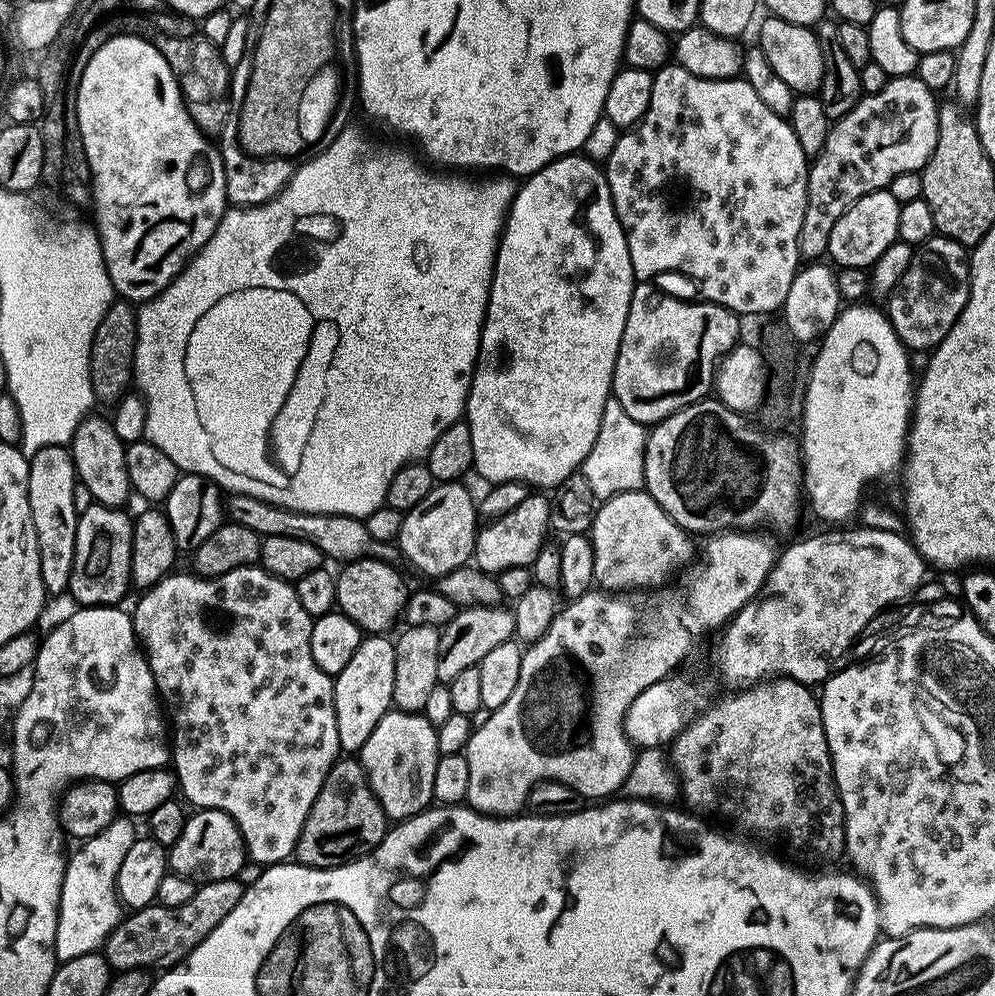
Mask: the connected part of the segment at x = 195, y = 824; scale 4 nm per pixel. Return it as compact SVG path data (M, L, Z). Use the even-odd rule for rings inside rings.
M202 808L192 813L185 819L182 826L182 834L178 838L178 842L170 845L168 852L168 867L177 876L185 876L187 880L197 882L207 882L210 880L230 880L236 877L238 870L242 870L242 866L246 863L246 849L244 839L238 830L238 826L230 818L230 814L226 814L222 810L214 810L213 808Z

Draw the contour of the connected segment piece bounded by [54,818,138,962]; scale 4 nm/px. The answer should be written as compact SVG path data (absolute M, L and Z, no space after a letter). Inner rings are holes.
M128 818L112 820L106 830L83 841L79 845L80 849L67 857L60 891L58 926L54 934L57 961L63 962L103 949L108 935L120 925L122 906L116 894L116 879L126 853L138 838L138 832L132 824L135 823Z

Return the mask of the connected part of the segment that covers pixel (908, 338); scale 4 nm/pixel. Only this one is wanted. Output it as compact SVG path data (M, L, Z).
M931 236L913 251L906 274L902 274L896 287L891 289L889 296L892 297L886 307L888 322L907 349L927 353L937 348L942 338L950 334L954 322L960 320L971 289L969 249L945 236Z

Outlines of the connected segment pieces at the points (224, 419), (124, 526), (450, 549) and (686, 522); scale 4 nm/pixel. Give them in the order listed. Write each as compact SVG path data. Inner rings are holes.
M344 132L337 140L330 141L313 160L306 161L301 168L299 165L293 171L286 187L273 200L268 200L264 204L229 207L218 222L212 237L180 271L172 285L165 292L159 292L154 299L139 305L136 319L138 334L134 384L142 393L148 407L146 422L142 426L143 435L151 444L158 446L158 450L162 450L162 454L166 454L166 458L170 458L170 462L174 462L174 466L178 466L181 473L205 476L229 493L241 492L247 496L262 498L271 504L280 505L281 508L289 508L291 512L346 514L363 518L374 514L374 510L385 507L390 481L393 480L394 474L398 474L402 466L423 461L434 446L434 442L438 442L438 434L442 434L442 430L446 430L451 424L457 423L465 415L468 407L472 371L476 369L476 359L480 353L480 335L484 325L484 315L488 309L490 286L496 265L496 248L500 245L500 233L504 230L504 222L508 219L508 212L512 209L512 199L515 198L518 187L515 179L500 179L504 180L488 180L485 184L471 184L468 180L447 180L444 176L435 176L434 173L419 168L410 157L403 156L400 152L372 152L370 141L352 140L351 134Z
M92 503L92 505L79 513L76 522L76 541L74 542L74 566L70 570L70 582L67 595L73 596L80 606L89 608L103 608L116 606L120 599L127 594L128 588L133 587L132 582L132 526L133 517L127 516L127 511L118 508L107 508L104 504Z
M440 482L430 494L404 513L398 548L414 567L428 576L439 578L465 567L473 559L478 531L478 504L460 482Z
M705 398L670 414L647 433L644 441L644 488L658 502L658 506L664 508L665 514L685 532L715 534L721 530L731 529L733 526L756 526L759 520L764 519L773 520L776 524L792 524L799 518L800 502L802 506L802 467L801 453L797 445L795 443L792 445L788 440L779 440L776 436L763 436L748 420L751 419L747 415L730 410L721 400Z

